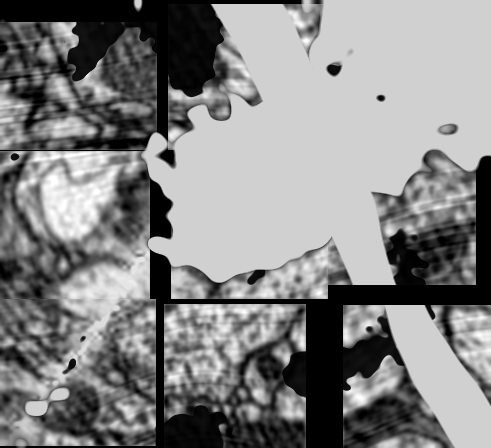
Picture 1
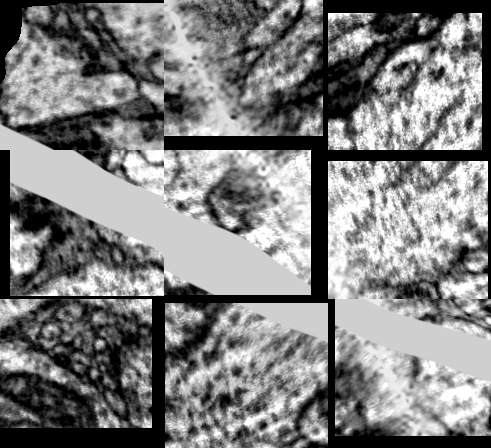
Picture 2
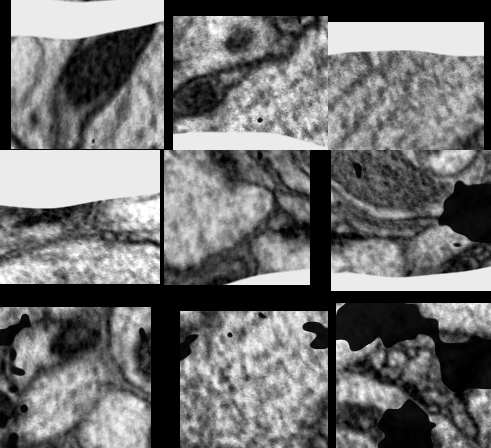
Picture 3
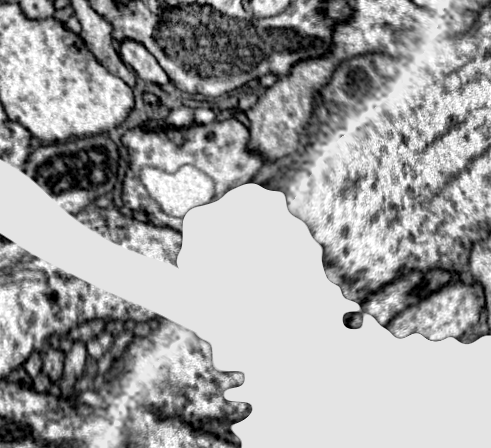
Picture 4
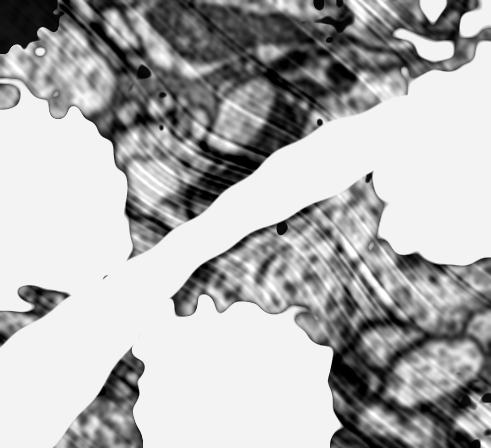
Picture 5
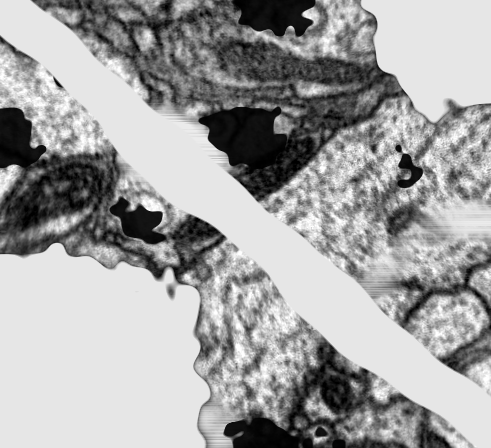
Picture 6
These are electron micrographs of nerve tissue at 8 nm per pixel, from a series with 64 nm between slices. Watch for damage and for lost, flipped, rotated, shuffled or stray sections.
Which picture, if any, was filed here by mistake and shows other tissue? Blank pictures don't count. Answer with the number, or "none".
none

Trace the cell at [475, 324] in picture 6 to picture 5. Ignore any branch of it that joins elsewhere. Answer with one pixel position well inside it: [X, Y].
[447, 365]

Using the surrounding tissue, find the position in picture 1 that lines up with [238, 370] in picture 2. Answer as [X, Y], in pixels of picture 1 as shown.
[203, 317]

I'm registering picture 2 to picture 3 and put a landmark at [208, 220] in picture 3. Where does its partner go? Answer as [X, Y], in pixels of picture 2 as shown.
[63, 96]

